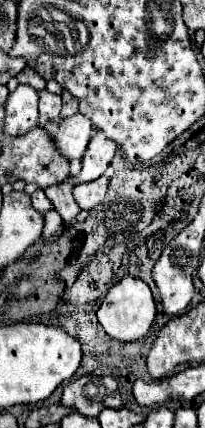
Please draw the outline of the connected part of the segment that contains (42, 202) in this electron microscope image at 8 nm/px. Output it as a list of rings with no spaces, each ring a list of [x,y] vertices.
[[[38,189],[38,191],[32,193],[32,205],[34,205],[34,209],[40,211],[40,213],[46,213],[48,209],[52,209],[52,203],[48,201],[48,197],[44,195],[42,189]]]

